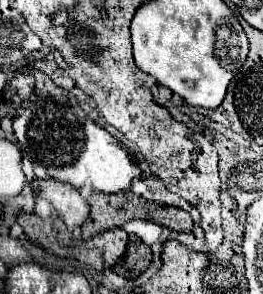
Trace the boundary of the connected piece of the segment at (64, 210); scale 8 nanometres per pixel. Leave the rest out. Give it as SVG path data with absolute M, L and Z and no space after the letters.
M51 177L35 179L33 183L37 187L37 193L53 203L57 215L63 217L69 229L73 229L75 225L81 225L87 219L89 205L83 199L83 195L77 189L73 189L73 185L53 181Z

